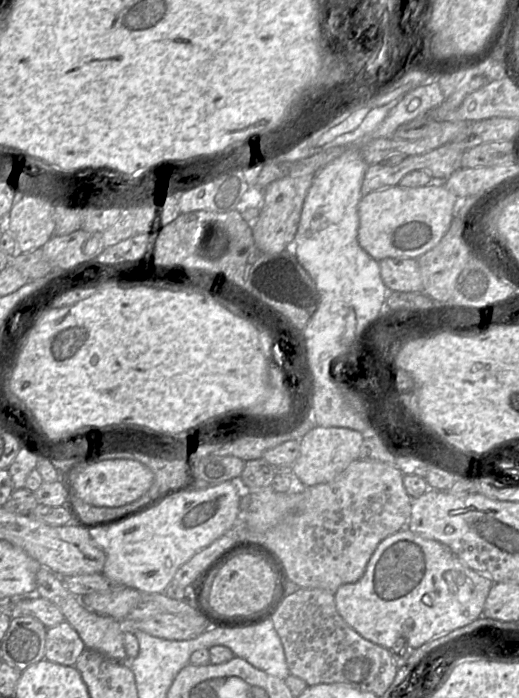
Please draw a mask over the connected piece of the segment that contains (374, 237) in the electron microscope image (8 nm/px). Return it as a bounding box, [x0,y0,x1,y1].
[358,182,458,259]

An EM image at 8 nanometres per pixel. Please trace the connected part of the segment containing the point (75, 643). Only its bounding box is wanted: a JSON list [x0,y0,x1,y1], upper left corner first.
[45,621,85,666]

